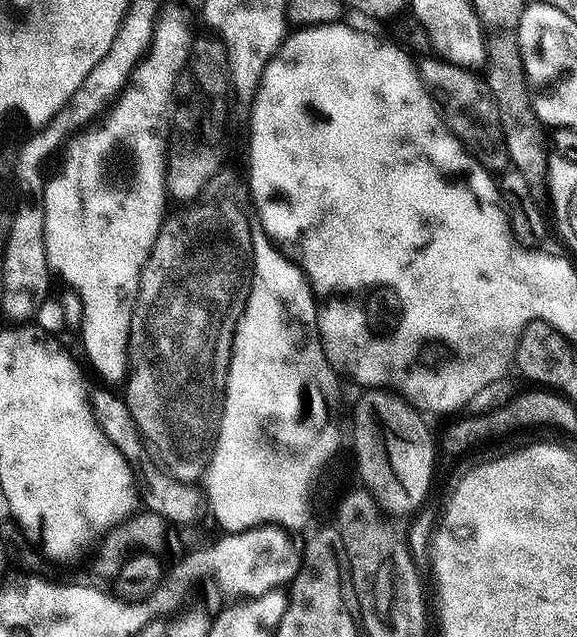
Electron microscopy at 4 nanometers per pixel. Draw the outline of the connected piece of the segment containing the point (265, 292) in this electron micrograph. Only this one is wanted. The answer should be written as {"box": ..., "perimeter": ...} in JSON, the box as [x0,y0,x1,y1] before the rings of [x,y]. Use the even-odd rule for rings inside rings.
{"box":[223,233,325,422],"perimeter":[[[252,233],[247,303],[234,326],[231,365],[223,389],[227,422],[255,422],[267,414],[286,414],[289,420],[296,417],[303,389],[312,385],[315,370],[325,362],[318,315],[315,294],[303,271],[266,234]]]}

